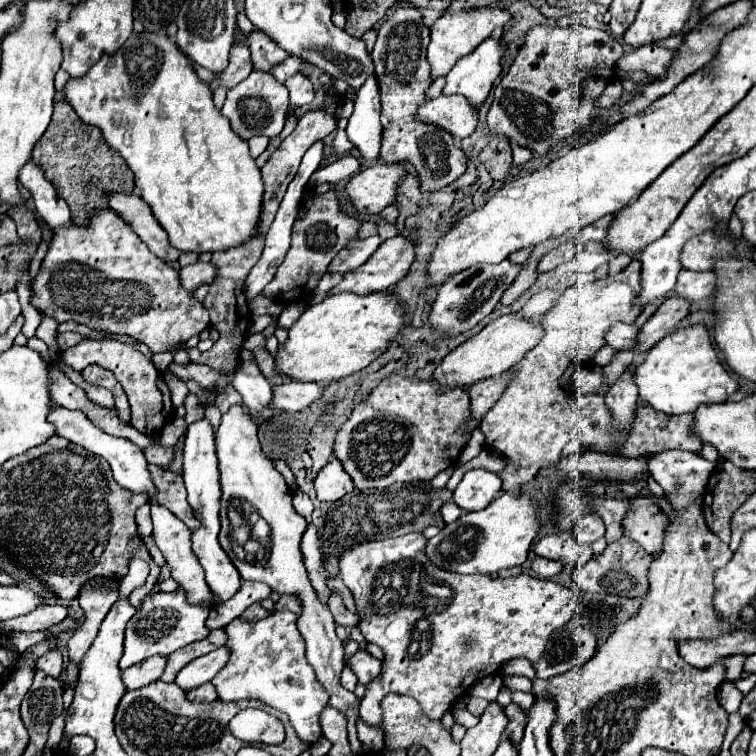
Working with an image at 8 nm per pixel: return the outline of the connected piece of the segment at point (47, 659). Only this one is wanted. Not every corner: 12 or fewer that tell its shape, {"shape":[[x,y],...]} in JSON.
{"shape":[[49,650],[35,660],[35,668],[59,678],[63,658],[59,650]]}

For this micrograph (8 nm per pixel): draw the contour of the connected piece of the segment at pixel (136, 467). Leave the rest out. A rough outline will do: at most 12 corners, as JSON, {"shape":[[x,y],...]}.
{"shape":[[53,404],[55,434],[111,464],[117,484],[153,496],[143,452]]}

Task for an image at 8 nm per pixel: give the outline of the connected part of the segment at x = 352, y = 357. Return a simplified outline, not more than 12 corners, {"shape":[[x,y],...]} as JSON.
{"shape":[[389,292],[309,306],[277,376],[329,384],[381,356],[401,328]]}

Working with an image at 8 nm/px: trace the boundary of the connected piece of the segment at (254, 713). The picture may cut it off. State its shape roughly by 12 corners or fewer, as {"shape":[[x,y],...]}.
{"shape":[[243,710],[229,726],[245,742],[277,744],[283,724],[261,710]]}

